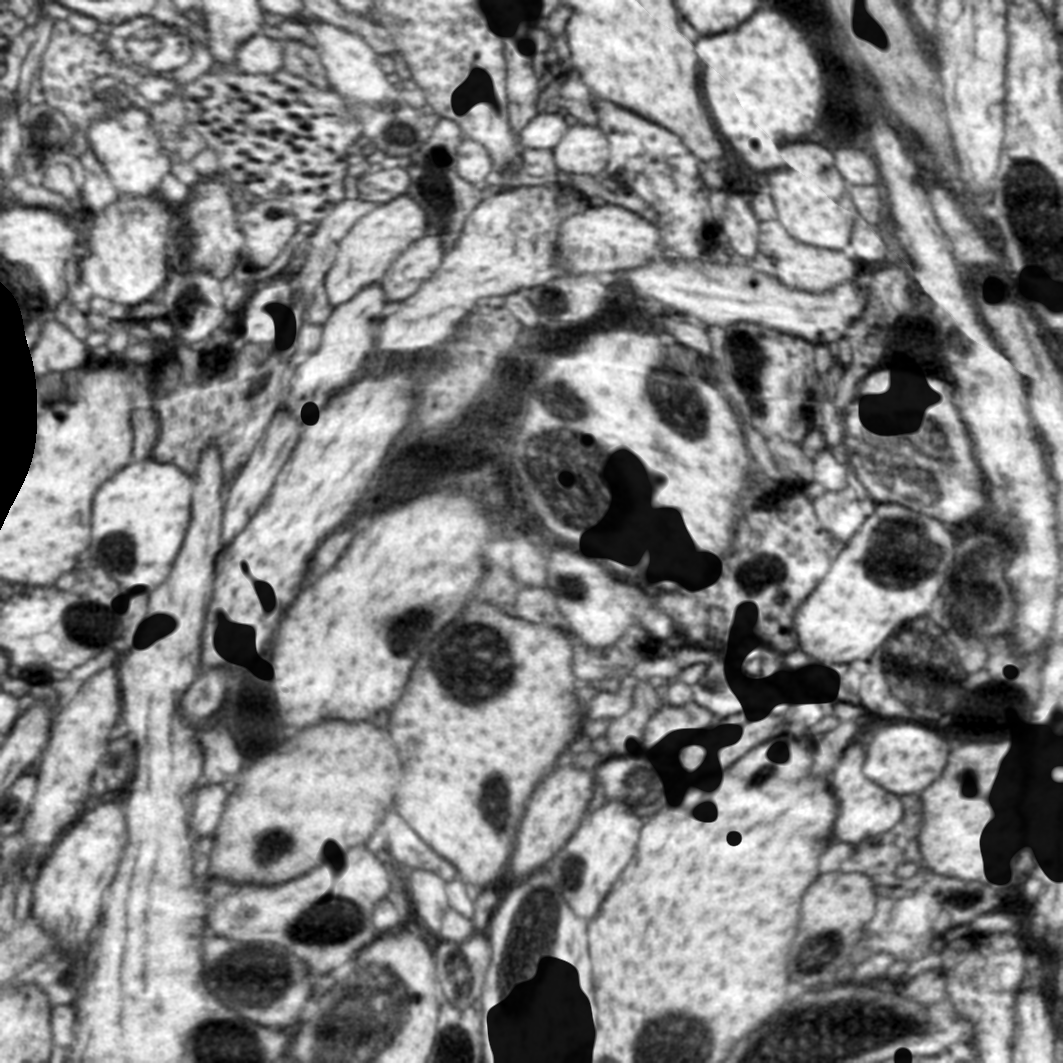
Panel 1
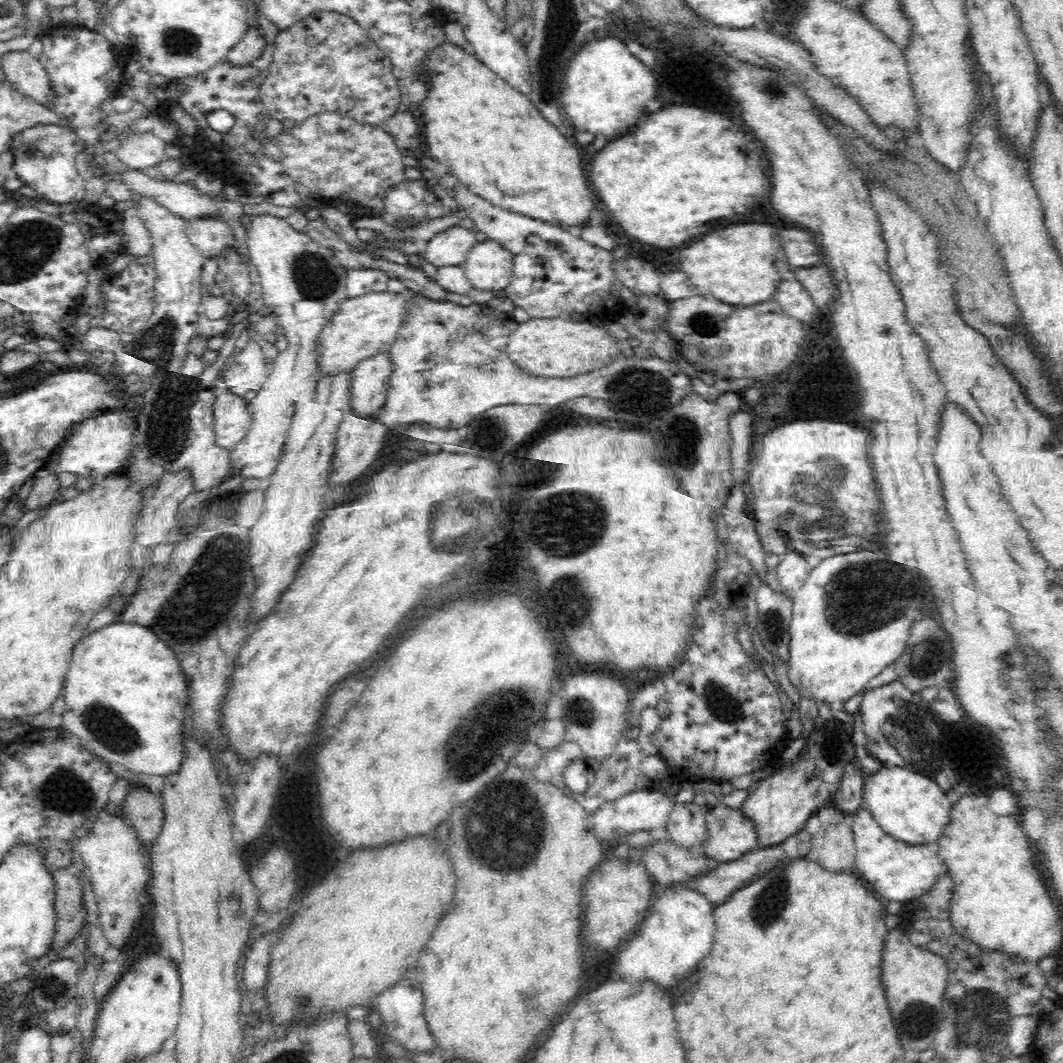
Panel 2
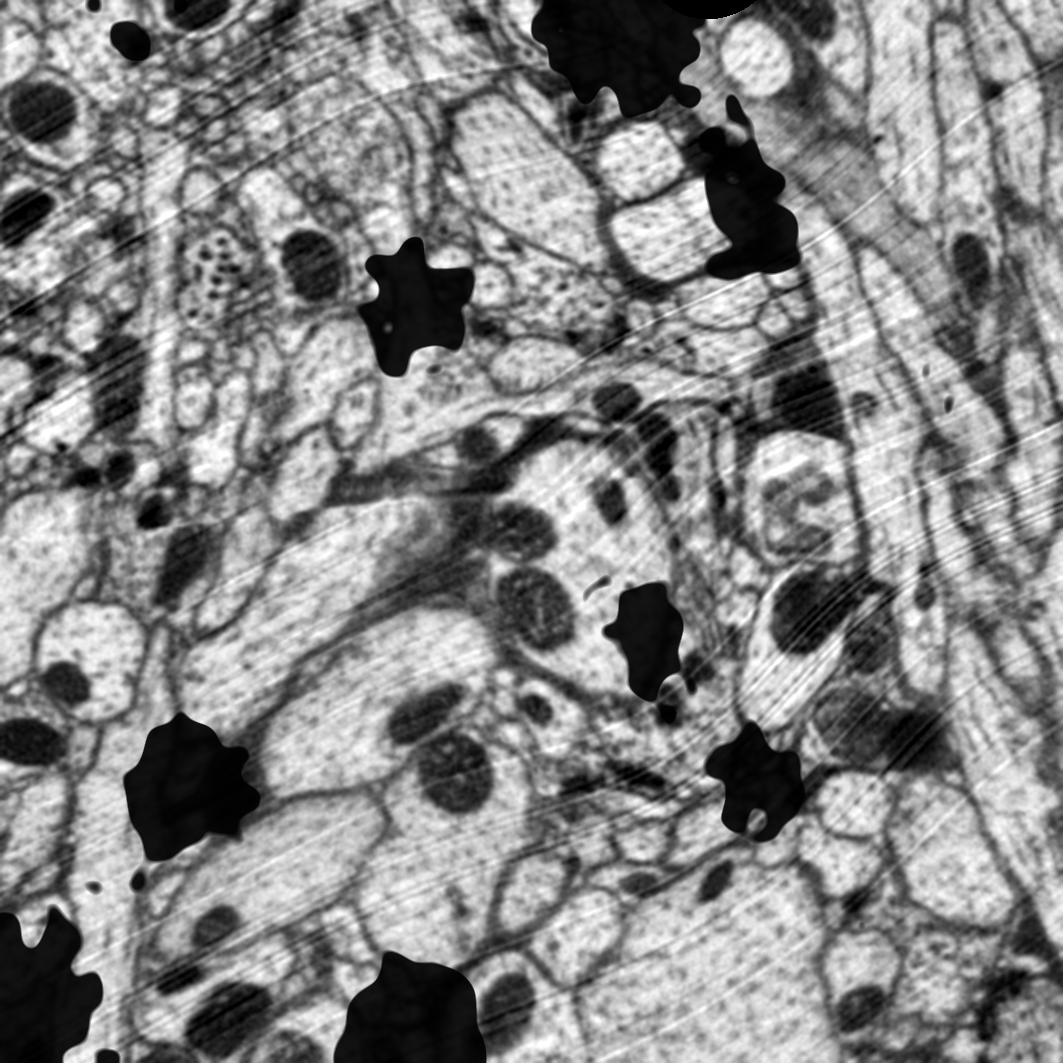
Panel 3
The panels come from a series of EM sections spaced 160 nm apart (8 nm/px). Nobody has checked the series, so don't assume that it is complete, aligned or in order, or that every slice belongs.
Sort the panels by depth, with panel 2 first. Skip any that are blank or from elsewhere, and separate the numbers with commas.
2, 3, 1

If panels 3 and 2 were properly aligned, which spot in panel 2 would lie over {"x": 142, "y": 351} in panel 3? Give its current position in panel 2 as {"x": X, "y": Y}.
{"x": 155, "y": 355}

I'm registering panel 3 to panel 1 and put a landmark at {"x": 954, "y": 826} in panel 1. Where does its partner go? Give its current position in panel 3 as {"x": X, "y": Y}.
{"x": 940, "y": 853}

